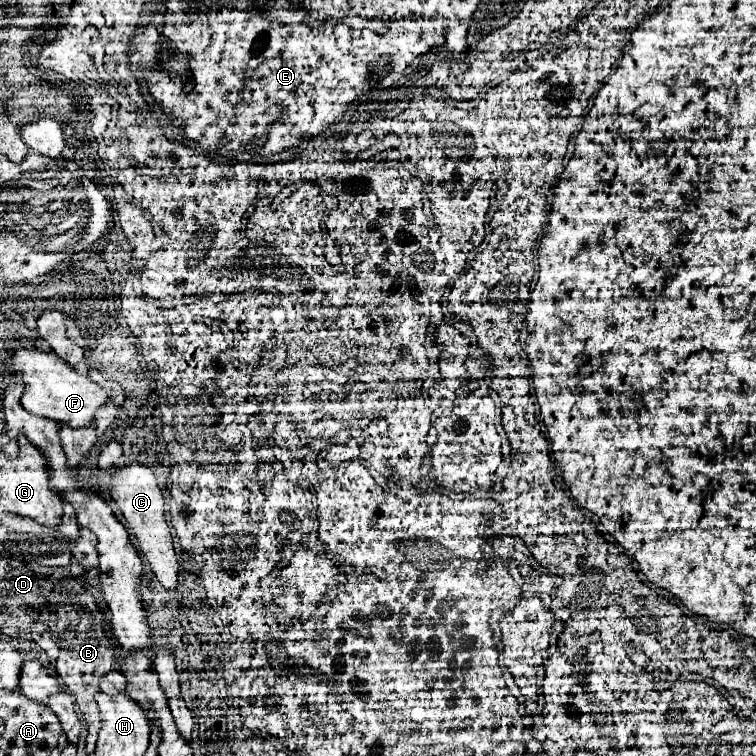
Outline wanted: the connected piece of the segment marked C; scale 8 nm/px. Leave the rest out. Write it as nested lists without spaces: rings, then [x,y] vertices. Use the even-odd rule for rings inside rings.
[[[131,462],[113,474],[113,478],[109,482],[109,492],[111,492],[113,500],[117,502],[119,512],[125,518],[125,524],[135,534],[135,538],[139,542],[139,552],[143,554],[145,562],[151,566],[151,572],[157,576],[158,581],[165,589],[174,590],[181,580],[181,564],[179,564],[179,556],[173,548],[171,528],[167,526],[165,510],[163,510],[165,500],[163,500],[163,492],[157,484],[155,474],[147,466],[143,466],[139,462]]]

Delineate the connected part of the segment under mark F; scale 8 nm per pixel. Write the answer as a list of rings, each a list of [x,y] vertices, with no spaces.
[[[11,344],[7,348],[13,350],[9,370],[21,374],[21,382],[25,384],[21,404],[27,412],[55,420],[59,424],[67,424],[71,428],[83,428],[93,422],[97,408],[107,404],[107,392],[87,376],[81,376],[69,364],[63,364],[59,356],[35,348],[23,348],[21,344]]]

